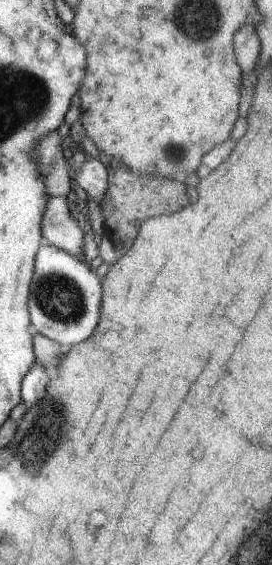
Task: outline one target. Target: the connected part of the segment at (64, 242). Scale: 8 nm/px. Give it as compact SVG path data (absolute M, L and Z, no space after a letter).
M50 197L41 221L44 244L50 244L71 256L82 260L81 249L84 234L70 215L66 198Z

